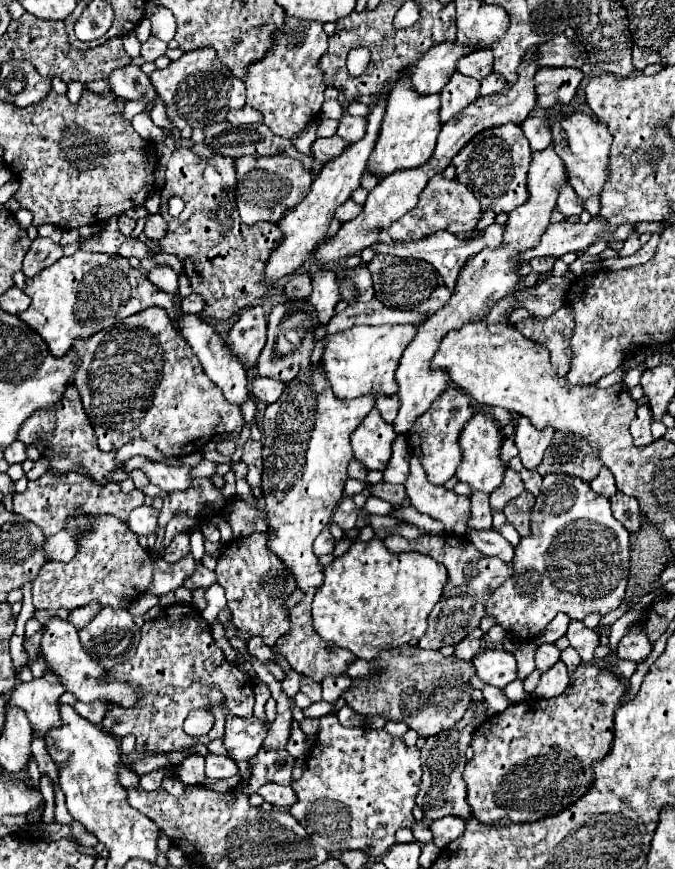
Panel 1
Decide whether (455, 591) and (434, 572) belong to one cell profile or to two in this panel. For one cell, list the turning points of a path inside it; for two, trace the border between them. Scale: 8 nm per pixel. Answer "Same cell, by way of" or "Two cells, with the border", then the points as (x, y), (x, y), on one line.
Two cells, with the border (400, 553), (416, 551), (422, 554), (429, 554), (432, 558), (446, 566), (449, 582), (442, 592), (442, 597), (430, 612), (428, 620)

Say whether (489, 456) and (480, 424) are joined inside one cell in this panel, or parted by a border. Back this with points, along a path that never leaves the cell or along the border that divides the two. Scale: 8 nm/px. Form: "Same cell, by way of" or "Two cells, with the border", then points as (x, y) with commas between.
Same cell, by way of (492, 437)

